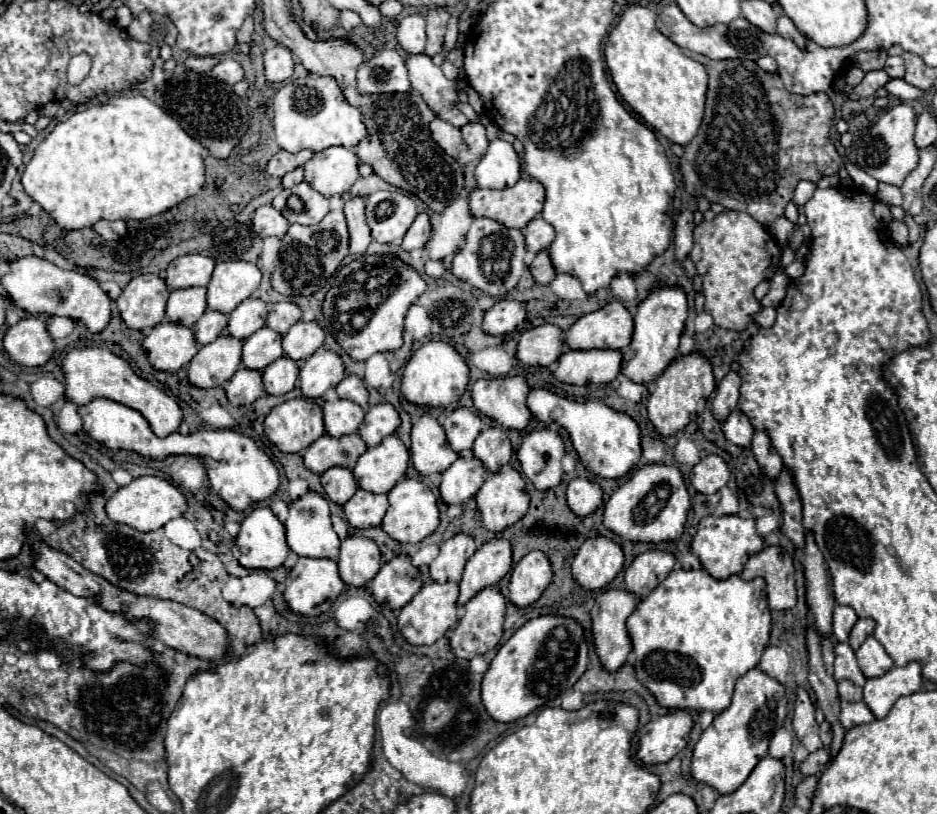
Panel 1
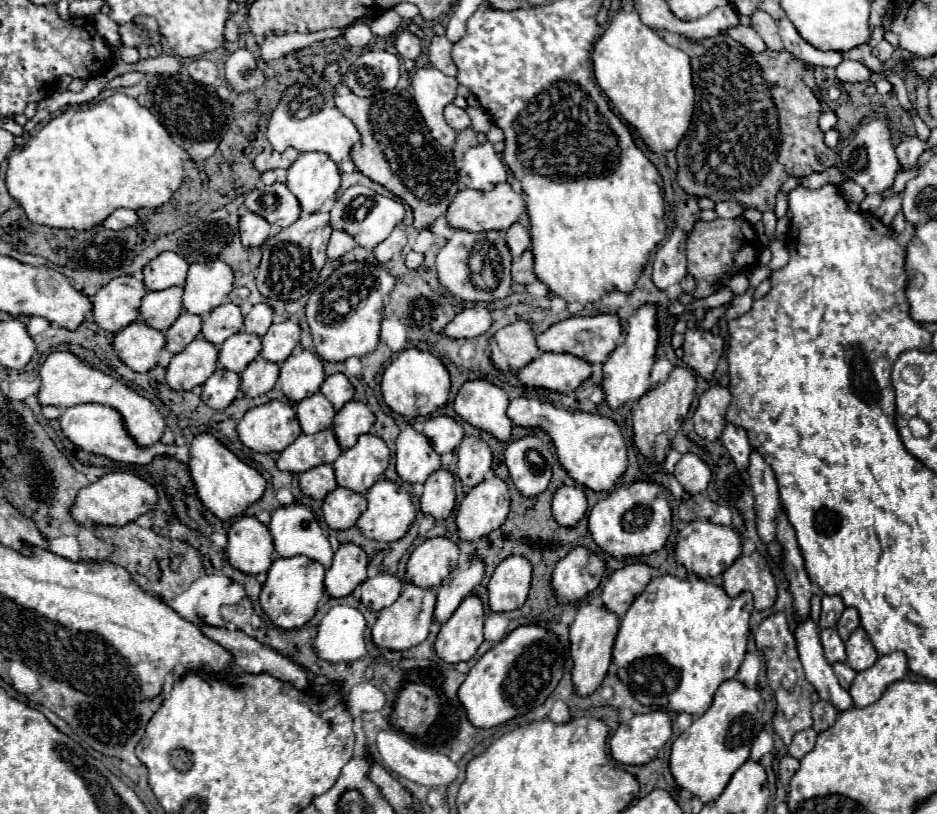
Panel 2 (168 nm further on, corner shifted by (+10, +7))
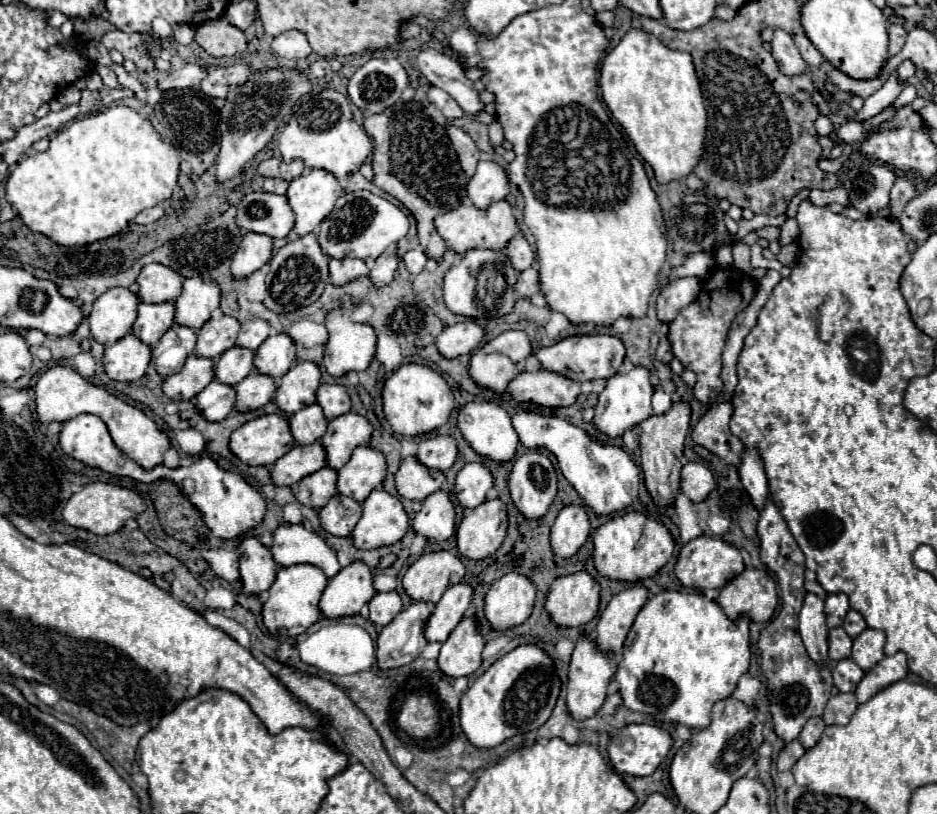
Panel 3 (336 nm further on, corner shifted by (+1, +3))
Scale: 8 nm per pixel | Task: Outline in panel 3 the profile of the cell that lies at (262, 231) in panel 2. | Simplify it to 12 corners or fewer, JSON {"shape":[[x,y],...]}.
{"shape":[[245,234],[231,262],[243,280],[271,260],[273,238]]}

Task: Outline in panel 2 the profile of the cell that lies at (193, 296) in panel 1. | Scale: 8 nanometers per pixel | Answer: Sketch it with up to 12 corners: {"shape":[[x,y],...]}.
{"shape":[[182,286],[148,292],[142,320],[168,330],[184,310]]}

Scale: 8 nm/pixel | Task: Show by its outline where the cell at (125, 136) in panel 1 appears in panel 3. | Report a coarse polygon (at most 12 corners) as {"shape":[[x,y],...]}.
{"shape":[[129,106],[19,160],[5,198],[61,246],[171,198],[179,156]]}

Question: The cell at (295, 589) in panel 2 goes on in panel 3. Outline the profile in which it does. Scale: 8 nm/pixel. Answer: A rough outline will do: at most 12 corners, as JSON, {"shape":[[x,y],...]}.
{"shape":[[311,564],[277,570],[263,624],[299,636],[321,618],[327,586]]}

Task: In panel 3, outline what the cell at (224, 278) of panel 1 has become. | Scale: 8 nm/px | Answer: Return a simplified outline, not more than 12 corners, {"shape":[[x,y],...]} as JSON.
{"shape":[[187,278],[175,322],[199,330],[219,308],[221,290]]}

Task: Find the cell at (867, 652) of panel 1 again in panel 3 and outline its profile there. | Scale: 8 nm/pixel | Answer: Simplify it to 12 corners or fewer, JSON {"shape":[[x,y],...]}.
{"shape":[[863,630],[851,658],[871,670],[885,654],[885,634]]}

